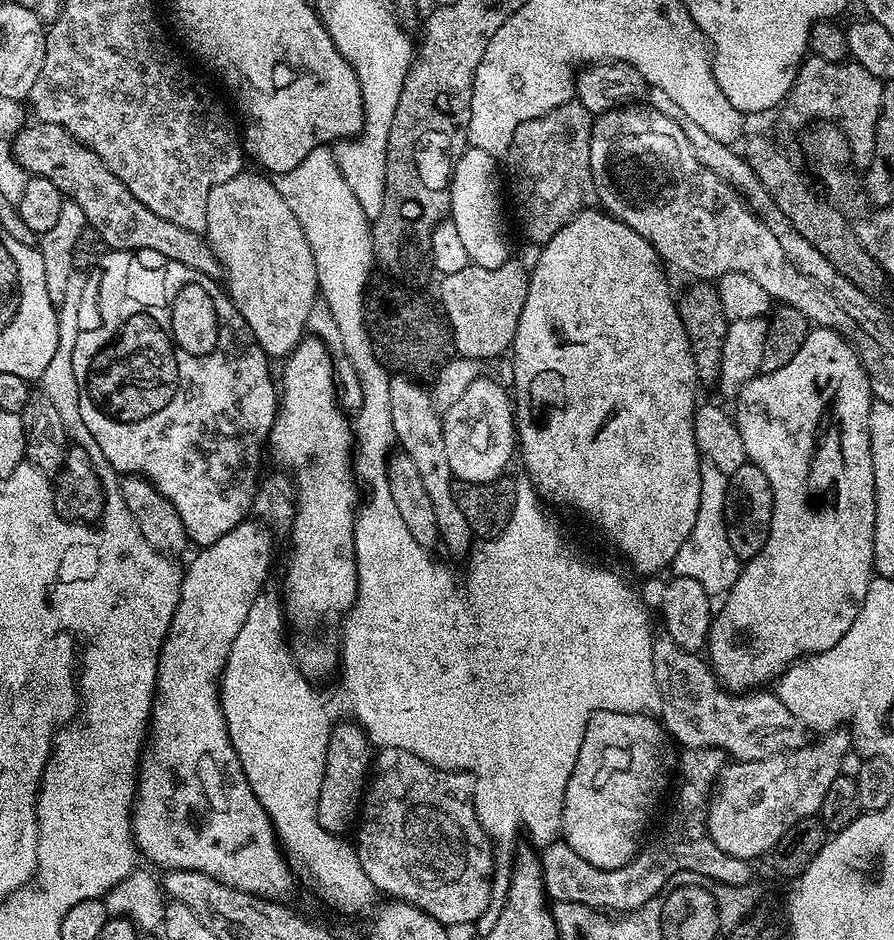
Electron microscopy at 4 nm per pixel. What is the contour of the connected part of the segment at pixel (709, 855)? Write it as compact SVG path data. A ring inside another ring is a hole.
M686 748L679 753L678 764L679 760L681 784L680 793L678 793L676 796L676 809L673 810L672 817L669 818L668 825L666 825L664 828L664 833L662 833L657 840L650 841L651 839L649 839L647 843L641 847L640 851L636 853L635 858L633 858L633 860L626 866L622 866L618 870L602 870L598 866L590 866L590 862L586 862L586 858L578 858L578 854L574 854L574 850L570 850L570 846L563 842L547 845L547 847L545 847L543 851L539 853L540 865L542 866L542 878L544 879L544 891L549 901L555 902L561 900L562 902L582 902L586 906L595 908L605 914L623 914L625 912L636 912L641 906L643 906L643 904L650 902L650 898L654 898L660 893L662 886L666 886L666 882L669 880L669 878L674 874L678 874L679 872L697 872L703 876L710 877L712 880L716 881L717 884L738 884L744 886L751 881L748 879L750 879L752 876L753 865L747 860L739 860L730 854L726 854L722 850L718 850L718 846L714 846L714 842L708 833L708 801L712 799L712 793L716 787L716 781L726 764L724 752L722 750L718 750L717 748Z

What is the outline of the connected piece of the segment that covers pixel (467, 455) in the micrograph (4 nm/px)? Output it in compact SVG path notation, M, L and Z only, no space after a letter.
M475 380L470 390L466 390L466 394L443 413L446 454L450 454L450 470L457 481L485 484L499 480L507 473L504 471L512 456L514 460L518 448L514 400L509 389L505 388L496 380Z

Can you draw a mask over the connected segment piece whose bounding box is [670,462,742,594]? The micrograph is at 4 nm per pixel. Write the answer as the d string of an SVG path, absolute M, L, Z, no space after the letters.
M701 463L702 494L698 506L698 518L694 518L694 530L690 530L690 538L686 538L686 542L682 542L682 550L678 550L678 554L674 554L670 565L671 571L676 574L702 574L705 585L716 584L720 594L727 593L735 580L740 577L742 567L742 562L734 554L734 550L730 550L730 542L724 525L728 477L726 474L717 472L712 464Z

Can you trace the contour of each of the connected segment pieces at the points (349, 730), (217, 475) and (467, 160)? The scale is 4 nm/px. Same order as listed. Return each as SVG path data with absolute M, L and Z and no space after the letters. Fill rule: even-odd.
M341 722L333 728L330 742L326 750L326 766L322 786L318 794L318 818L324 829L333 834L344 834L348 827L351 829L357 823L361 801L348 800L345 804L328 804L328 792L357 792L365 791L370 779L370 769L374 763L374 746L368 741L368 735L355 722ZM352 824L352 825L351 825Z
M109 250L100 259L99 272L101 328L81 331L74 346L74 378L78 382L78 410L82 414L82 422L86 422L94 447L102 450L108 465L117 474L142 476L149 480L167 498L170 506L178 510L178 518L182 518L182 526L186 526L189 541L197 549L208 548L218 542L222 534L230 534L234 526L249 519L252 511L257 485L262 479L260 459L266 456L268 436L276 421L278 407L278 384L274 372L272 376L268 369L270 357L264 353L262 346L258 346L250 326L246 326L242 314L232 305L232 297L227 291L217 281L182 262L174 262L154 250Z
M469 146L464 149L464 153L462 153L462 155L456 159L456 163L452 165L452 182L450 185L452 190L452 211L450 213L450 219L458 228L458 235L462 238L463 245L466 246L466 254L468 255L469 261L483 268L497 268L506 263L510 258L510 252L508 252L508 232L504 229L504 206L506 210L506 204L504 200L503 202L500 201L500 170L502 174L502 168L501 165L499 168L496 164L499 164L497 157L486 154L486 150L478 150L477 148Z

